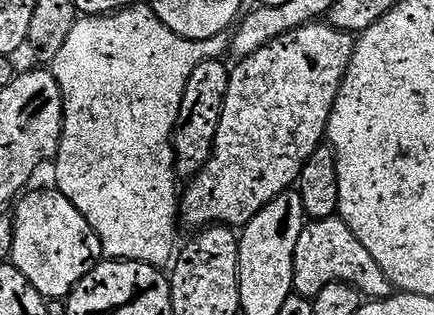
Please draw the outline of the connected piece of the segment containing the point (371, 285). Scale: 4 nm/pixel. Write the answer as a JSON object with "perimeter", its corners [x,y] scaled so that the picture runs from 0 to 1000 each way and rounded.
{"perimeter":[[[735,467],[694,533],[689,565],[689,622],[703,660],[705,692],[758,689],[751,702],[714,698],[680,797],[675,825],[675,914],[691,940],[705,949],[728,949],[749,905],[804,898],[823,867],[818,905],[843,946],[876,949],[906,940],[910,921],[903,898],[882,873],[873,835],[855,822],[855,797],[823,768],[823,752],[795,717],[795,705],[776,676],[781,594],[776,590],[776,505],[758,467]]]}

